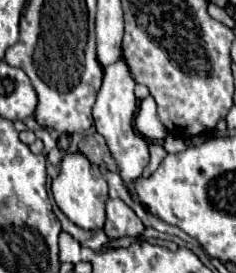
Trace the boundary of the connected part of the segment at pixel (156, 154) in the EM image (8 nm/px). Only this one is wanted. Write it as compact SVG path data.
M151 143L151 145L149 145L149 153L151 153L151 161L149 161L149 165L145 167L145 173L143 173L145 177L149 177L149 175L159 167L159 163L163 161L163 157L167 155L165 149L163 149L159 143Z

